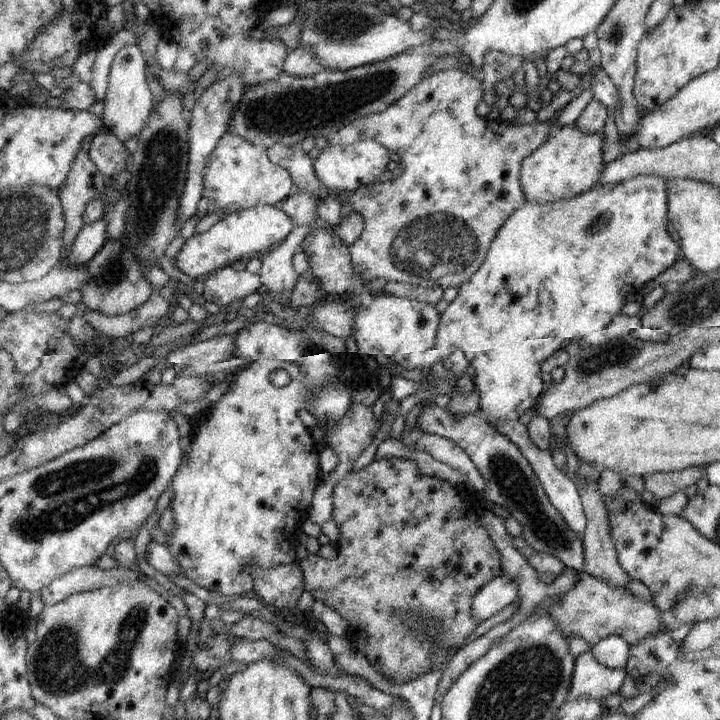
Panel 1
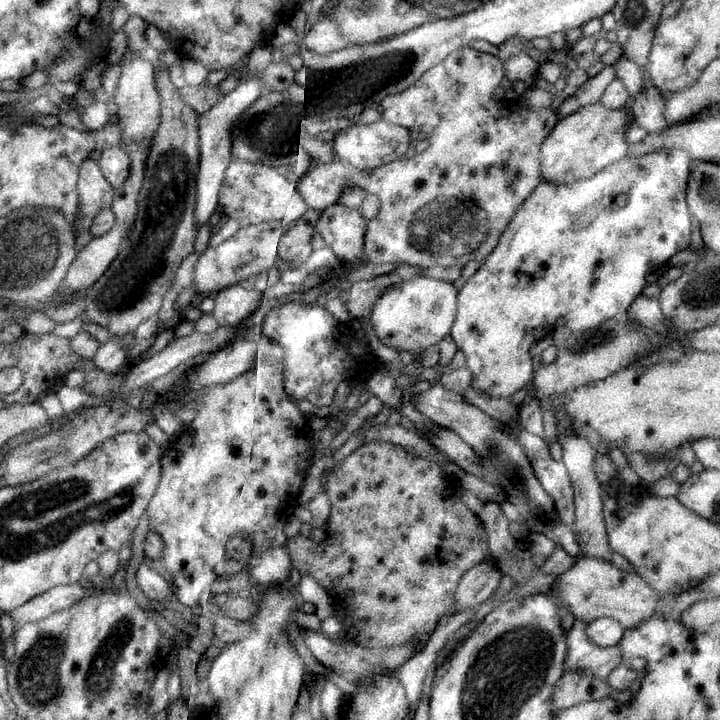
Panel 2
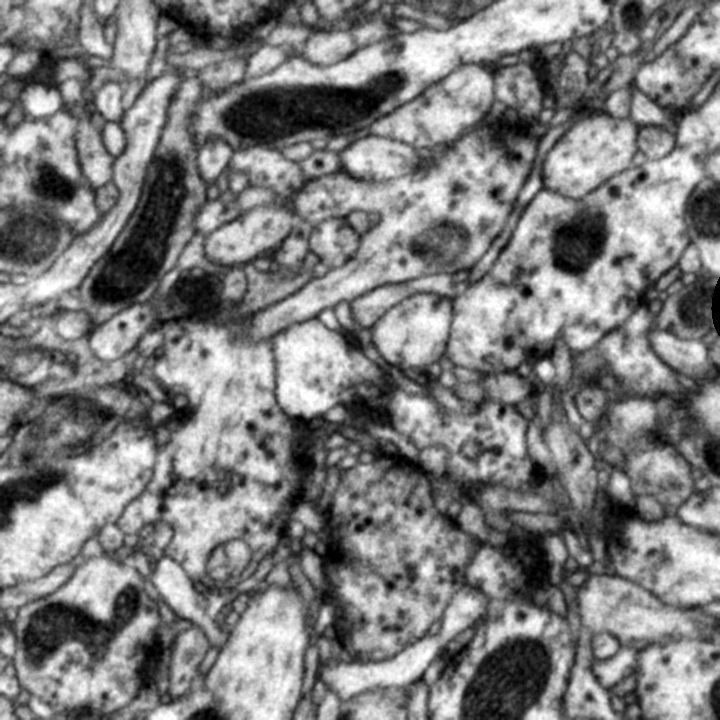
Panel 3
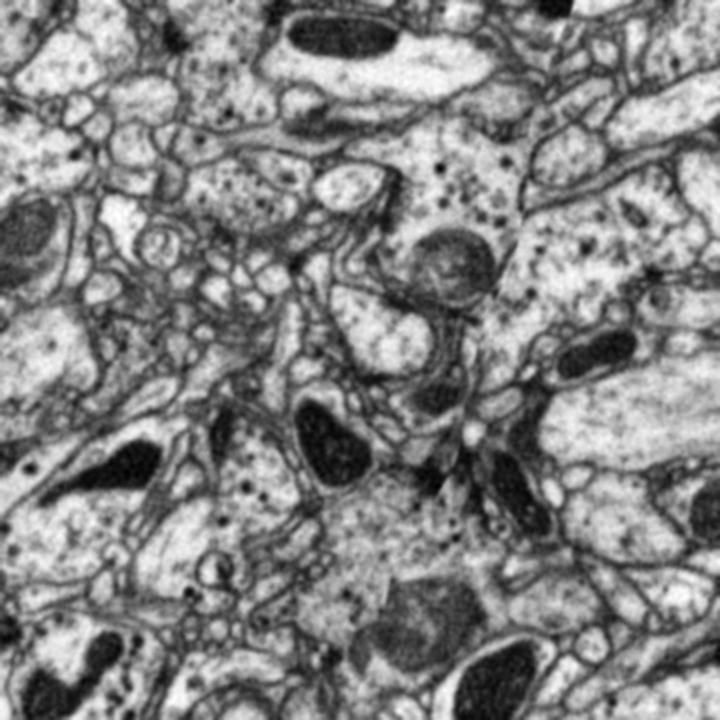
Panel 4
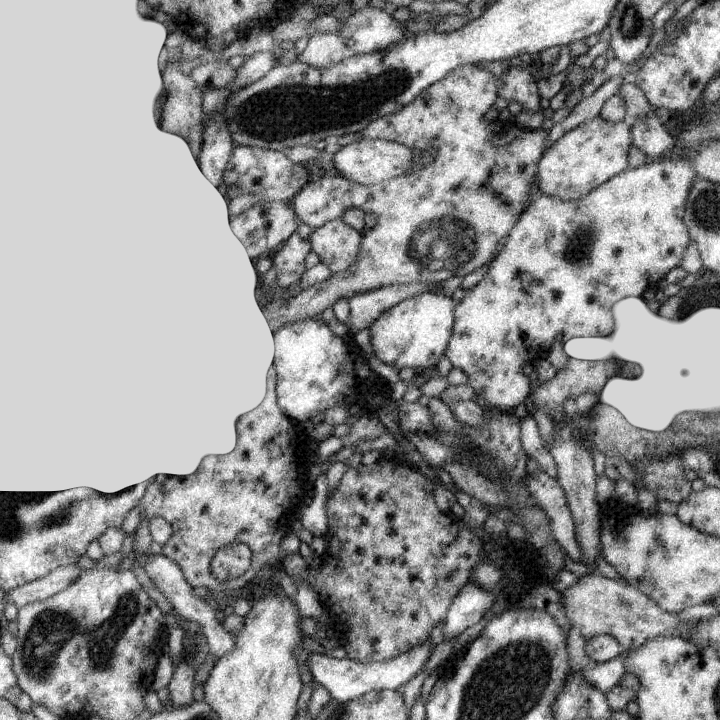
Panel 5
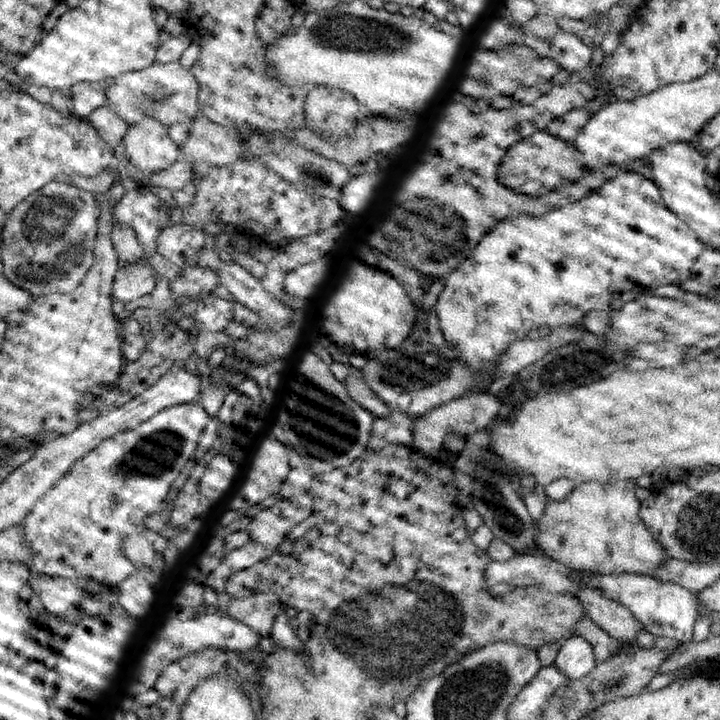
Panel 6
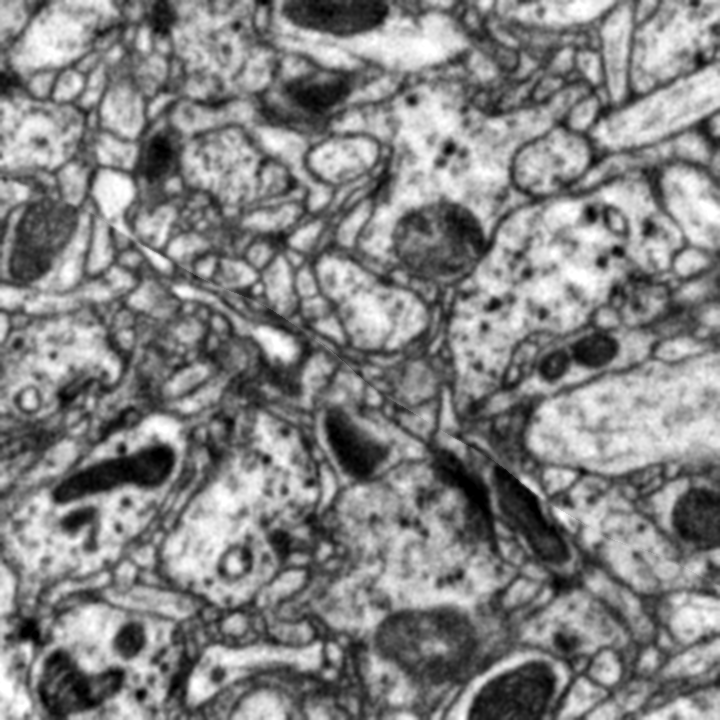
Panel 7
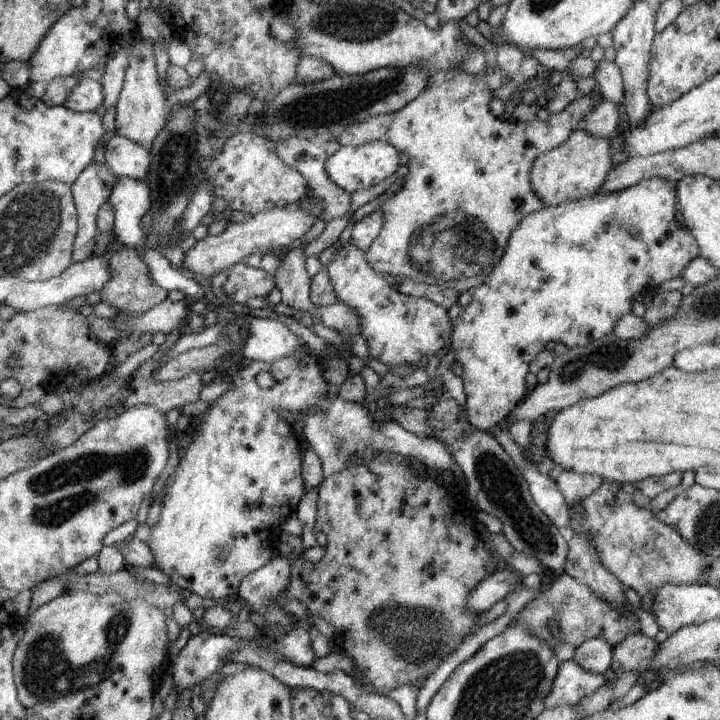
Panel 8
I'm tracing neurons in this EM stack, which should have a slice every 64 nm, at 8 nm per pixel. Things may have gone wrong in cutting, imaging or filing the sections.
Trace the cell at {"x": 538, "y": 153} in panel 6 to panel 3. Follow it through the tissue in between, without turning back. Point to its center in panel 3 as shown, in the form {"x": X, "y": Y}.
{"x": 593, "y": 150}

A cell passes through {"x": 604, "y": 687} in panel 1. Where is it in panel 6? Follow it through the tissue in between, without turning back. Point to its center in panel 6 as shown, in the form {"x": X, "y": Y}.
{"x": 525, "y": 712}

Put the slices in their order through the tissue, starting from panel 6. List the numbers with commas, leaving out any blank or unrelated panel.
6, 4, 7, 8, 1, 2, 5, 3

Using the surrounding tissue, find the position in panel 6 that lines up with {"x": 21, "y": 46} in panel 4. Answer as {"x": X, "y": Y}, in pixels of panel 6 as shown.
{"x": 29, "y": 32}

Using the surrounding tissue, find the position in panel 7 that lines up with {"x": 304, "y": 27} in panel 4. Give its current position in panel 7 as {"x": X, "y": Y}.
{"x": 293, "y": 2}

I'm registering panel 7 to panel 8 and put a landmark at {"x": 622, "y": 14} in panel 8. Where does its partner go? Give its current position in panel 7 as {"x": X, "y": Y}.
{"x": 606, "y": 5}

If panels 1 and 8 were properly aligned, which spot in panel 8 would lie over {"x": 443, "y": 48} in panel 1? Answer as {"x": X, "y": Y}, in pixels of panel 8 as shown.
{"x": 457, "y": 47}

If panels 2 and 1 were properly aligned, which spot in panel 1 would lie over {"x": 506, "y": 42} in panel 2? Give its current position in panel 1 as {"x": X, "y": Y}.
{"x": 488, "y": 61}

